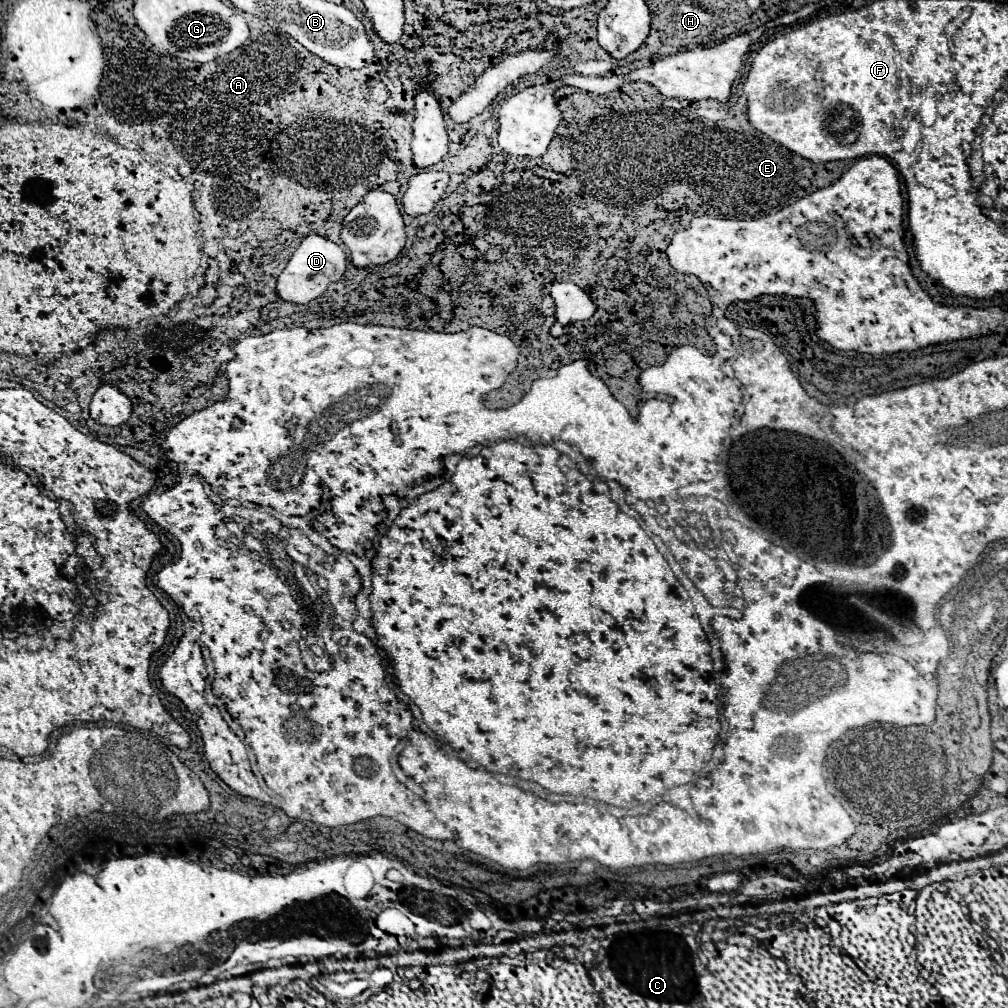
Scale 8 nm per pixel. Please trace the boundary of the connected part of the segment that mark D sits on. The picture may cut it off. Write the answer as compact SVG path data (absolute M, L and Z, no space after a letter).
M310 234L302 240L302 244L290 256L290 262L286 264L284 272L276 278L276 294L286 302L306 304L306 302L318 298L328 288L328 284L332 284L336 280L342 280L344 270L346 270L344 250L338 244L324 238L324 236Z

